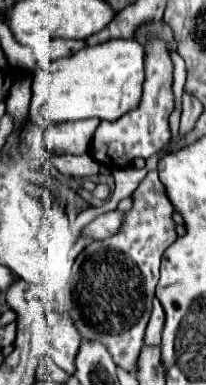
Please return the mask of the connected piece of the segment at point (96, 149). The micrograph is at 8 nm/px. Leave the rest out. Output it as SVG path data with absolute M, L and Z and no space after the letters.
M148 37L144 43L144 91L138 107L124 113L116 121L102 121L92 137L92 157L106 167L126 167L136 157L148 159L156 155L170 141L170 113L176 109L176 99L172 93L172 59L170 49L164 39Z

